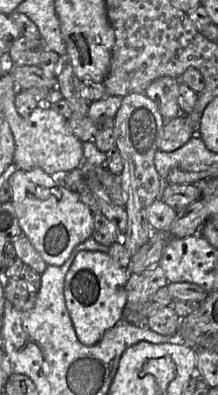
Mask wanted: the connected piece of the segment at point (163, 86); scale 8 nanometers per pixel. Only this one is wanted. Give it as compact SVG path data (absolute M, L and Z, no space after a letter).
M162 76L155 79L145 90L145 95L153 100L164 118L164 122L181 114L178 105L179 78Z

